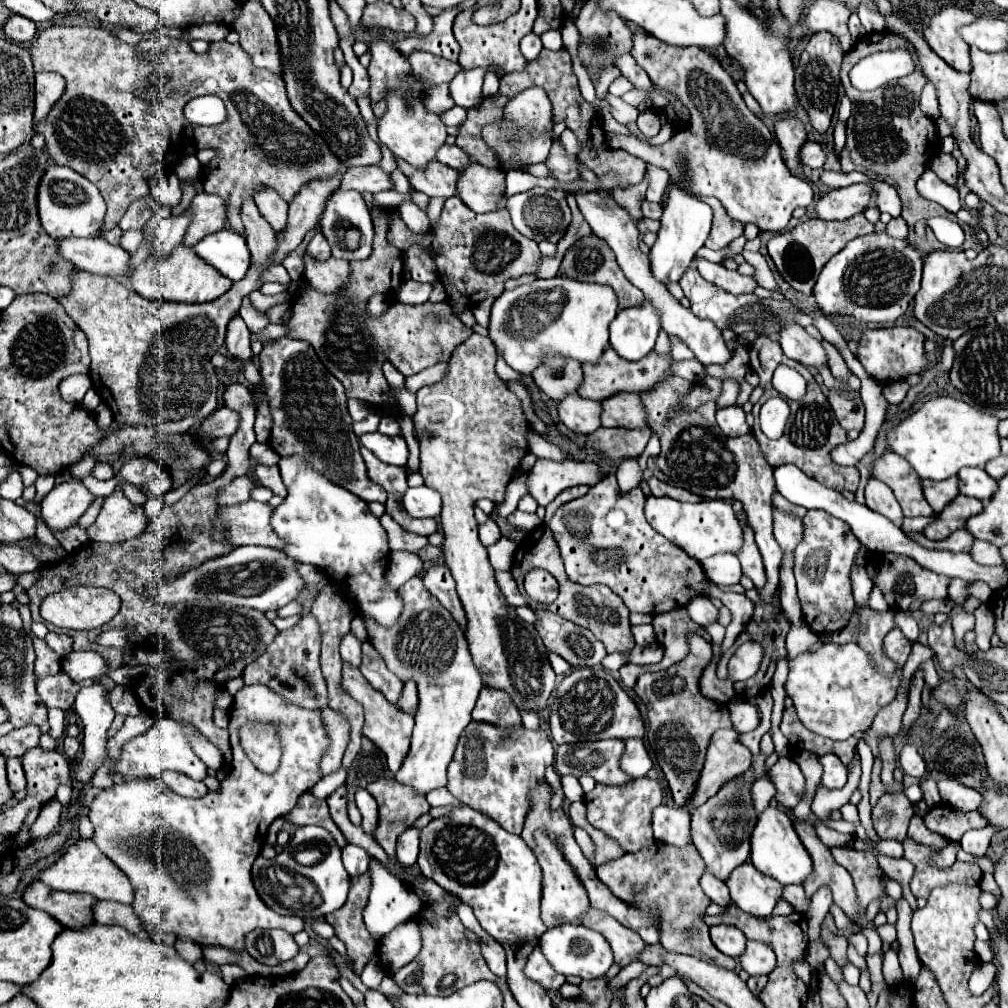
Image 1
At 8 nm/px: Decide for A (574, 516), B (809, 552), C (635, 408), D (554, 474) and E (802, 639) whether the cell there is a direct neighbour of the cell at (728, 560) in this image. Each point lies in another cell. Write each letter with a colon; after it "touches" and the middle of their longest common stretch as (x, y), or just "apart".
A: touches (704, 573)
B: apart
C: apart
D: apart
E: apart

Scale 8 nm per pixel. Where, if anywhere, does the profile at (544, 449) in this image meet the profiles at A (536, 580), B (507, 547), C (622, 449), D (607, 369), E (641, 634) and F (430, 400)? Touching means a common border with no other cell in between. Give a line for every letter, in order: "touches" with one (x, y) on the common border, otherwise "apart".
A: apart
B: apart
C: apart
D: apart
E: apart
F: touches (527, 440)

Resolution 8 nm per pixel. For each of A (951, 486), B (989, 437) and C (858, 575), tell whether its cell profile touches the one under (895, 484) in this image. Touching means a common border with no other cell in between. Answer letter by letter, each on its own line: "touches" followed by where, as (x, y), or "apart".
A: touches (925, 497)
B: touches (908, 461)
C: apart

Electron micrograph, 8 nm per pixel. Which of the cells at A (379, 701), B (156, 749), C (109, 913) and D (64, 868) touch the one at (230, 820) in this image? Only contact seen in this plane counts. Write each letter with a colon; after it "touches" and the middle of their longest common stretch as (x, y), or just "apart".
A: apart
B: touches (141, 777)
C: touches (139, 919)
D: touches (118, 867)

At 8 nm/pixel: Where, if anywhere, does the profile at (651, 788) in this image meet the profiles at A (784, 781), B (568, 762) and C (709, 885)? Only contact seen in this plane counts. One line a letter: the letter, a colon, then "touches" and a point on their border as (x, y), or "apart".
A: apart
B: touches (613, 785)
C: apart

